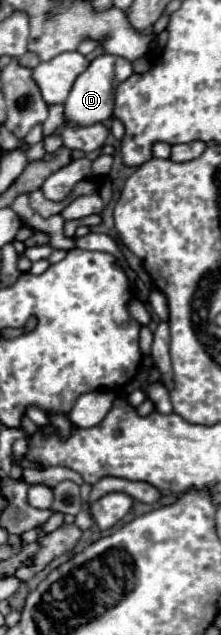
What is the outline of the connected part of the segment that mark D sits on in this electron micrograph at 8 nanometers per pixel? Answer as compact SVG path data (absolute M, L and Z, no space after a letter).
M99 55L95 57L89 67L75 79L73 89L65 101L65 119L75 121L77 125L95 125L97 121L103 123L113 115L113 103L115 103L115 89L119 83L123 83L133 73L133 67L127 59L121 59L117 55Z

